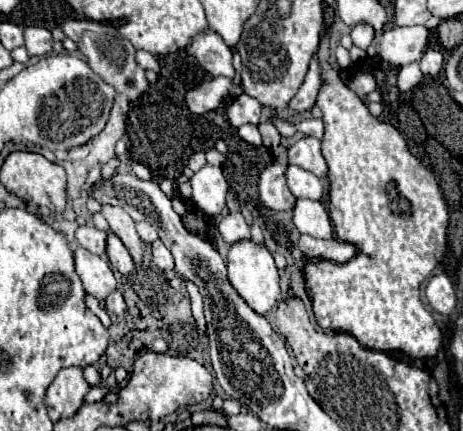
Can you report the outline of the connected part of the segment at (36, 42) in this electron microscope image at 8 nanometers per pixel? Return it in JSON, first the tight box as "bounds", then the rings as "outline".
{"bounds":[24,26,52,56],"outline":[[[30,26],[24,32],[28,56],[46,56],[52,52],[52,34],[48,28]]]}

